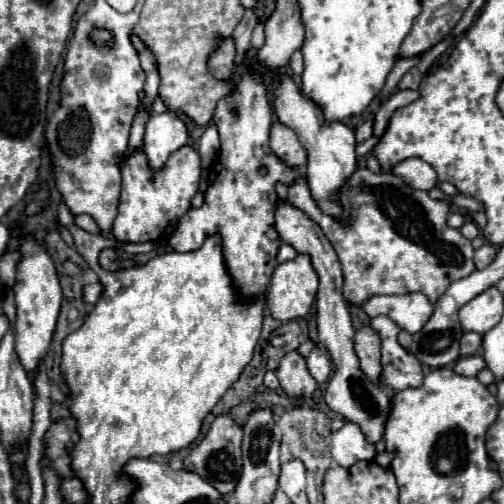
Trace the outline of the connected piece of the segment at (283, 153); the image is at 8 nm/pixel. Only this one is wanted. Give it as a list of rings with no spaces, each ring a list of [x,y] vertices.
[[[276,122],[272,126],[272,132],[270,132],[270,150],[278,158],[282,158],[282,162],[286,162],[286,166],[290,166],[290,168],[306,164],[306,150],[298,142],[294,130],[290,130],[288,126],[284,126],[280,122]]]

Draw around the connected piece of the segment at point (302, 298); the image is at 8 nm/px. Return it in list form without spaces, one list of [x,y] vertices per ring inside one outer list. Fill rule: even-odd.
[[[298,254],[294,260],[278,264],[266,300],[276,320],[294,320],[308,314],[318,290],[318,276],[308,254]]]

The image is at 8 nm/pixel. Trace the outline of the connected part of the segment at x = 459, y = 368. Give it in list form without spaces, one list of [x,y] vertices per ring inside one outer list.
[[[466,356],[454,364],[454,370],[462,376],[476,376],[484,368],[486,368],[486,362],[482,356]]]

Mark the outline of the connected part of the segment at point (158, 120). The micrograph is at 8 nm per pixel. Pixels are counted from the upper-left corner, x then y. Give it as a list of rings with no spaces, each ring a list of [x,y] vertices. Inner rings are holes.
[[[172,112],[152,114],[146,122],[142,150],[152,170],[162,170],[168,156],[188,142],[186,126]]]

